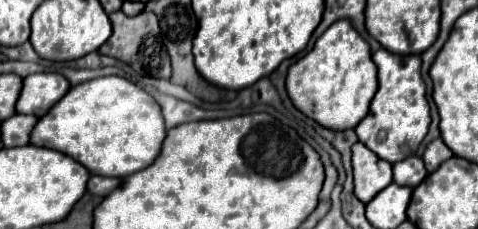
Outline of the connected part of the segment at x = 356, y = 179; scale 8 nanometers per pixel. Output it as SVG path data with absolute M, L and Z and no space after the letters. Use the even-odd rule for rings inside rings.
M363 143L353 145L353 191L363 203L369 203L381 189L393 181L391 163L379 159Z

